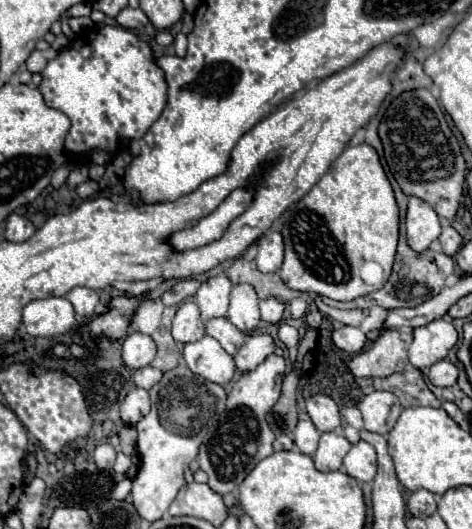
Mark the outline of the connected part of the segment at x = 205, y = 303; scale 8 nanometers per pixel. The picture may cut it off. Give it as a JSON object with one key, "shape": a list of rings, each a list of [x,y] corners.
{"shape":[[[226,275],[210,277],[200,285],[198,293],[194,295],[194,301],[200,307],[202,321],[210,321],[214,317],[226,317],[230,289],[232,281]]]}

